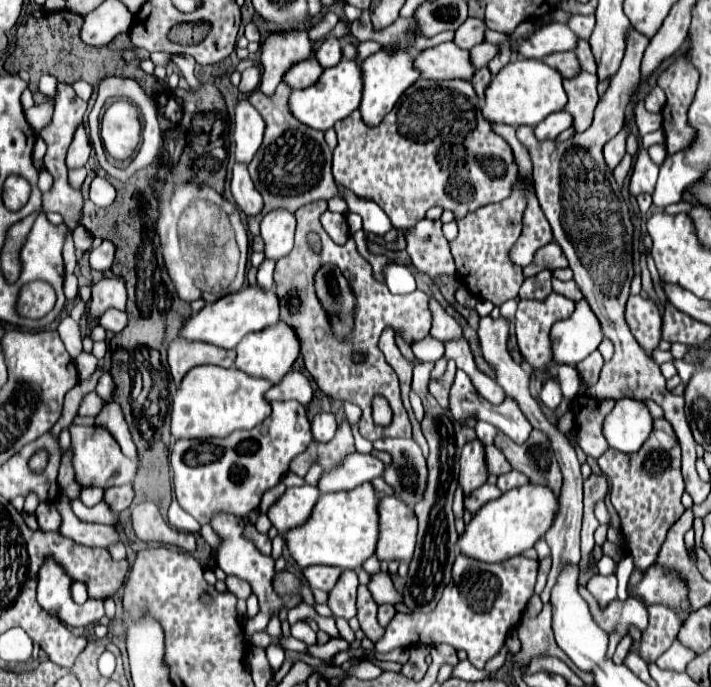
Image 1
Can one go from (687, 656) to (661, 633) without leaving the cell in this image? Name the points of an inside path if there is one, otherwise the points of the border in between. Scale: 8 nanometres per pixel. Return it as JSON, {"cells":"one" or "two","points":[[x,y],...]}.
{"cells":"two","points":[[656,662],[657,658],[671,647],[673,640],[678,638]]}

